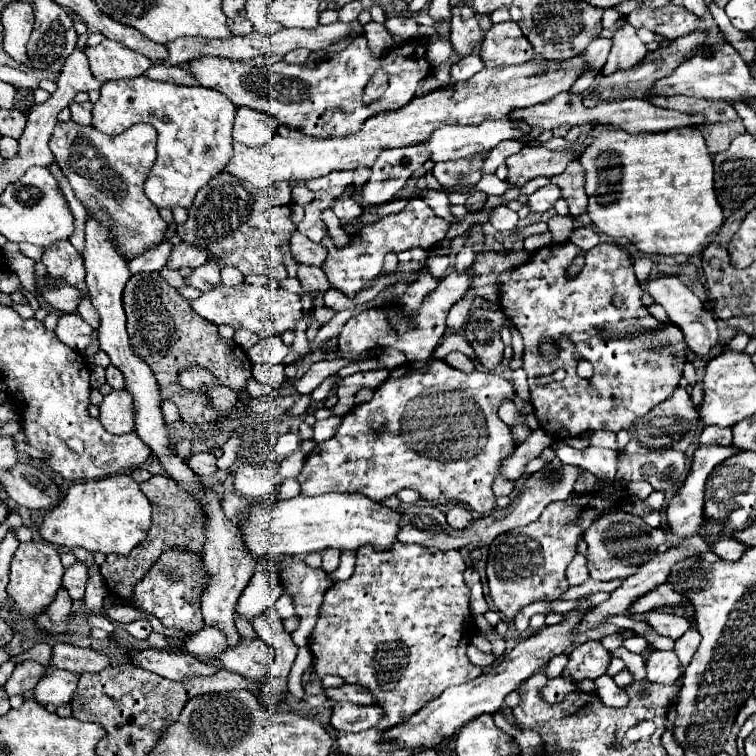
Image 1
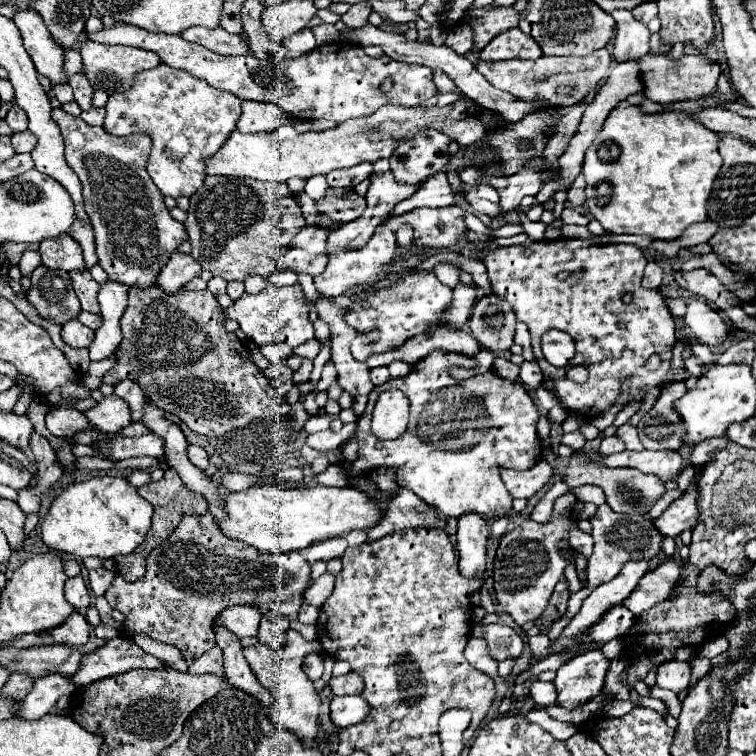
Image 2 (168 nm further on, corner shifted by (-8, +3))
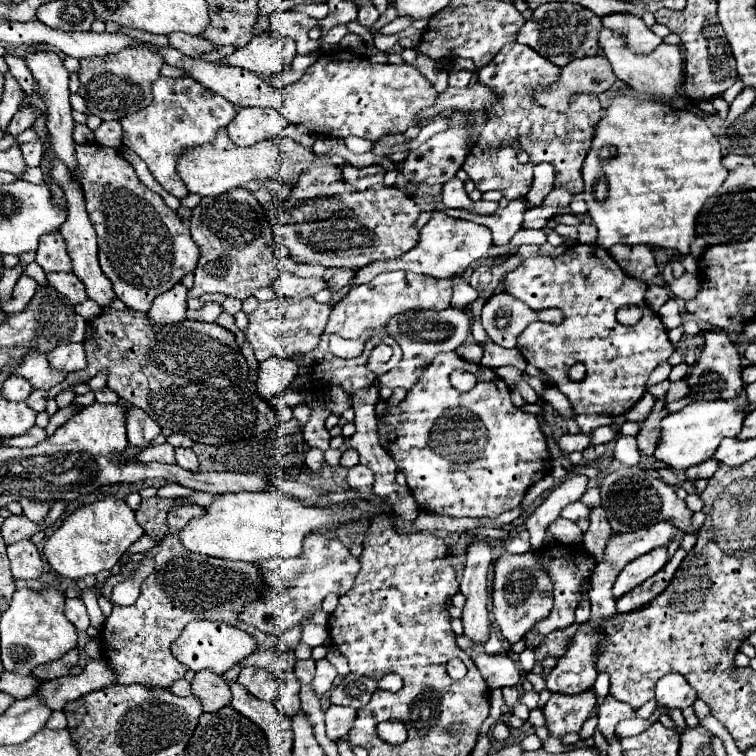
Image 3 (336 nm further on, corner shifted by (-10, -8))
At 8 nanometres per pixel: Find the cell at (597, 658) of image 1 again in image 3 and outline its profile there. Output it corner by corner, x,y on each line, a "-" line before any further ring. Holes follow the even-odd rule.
586,690
576,696
552,694
546,706
542,708
546,718
546,728
550,736
562,738
570,732
578,732
586,718
596,706
596,696
592,690

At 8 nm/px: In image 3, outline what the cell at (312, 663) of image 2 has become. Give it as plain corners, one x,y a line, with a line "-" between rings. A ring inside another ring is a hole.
308,658
308,660
296,660
294,672
296,672
296,676
298,676
298,680
302,684
310,684
312,678
314,678
314,660
312,658

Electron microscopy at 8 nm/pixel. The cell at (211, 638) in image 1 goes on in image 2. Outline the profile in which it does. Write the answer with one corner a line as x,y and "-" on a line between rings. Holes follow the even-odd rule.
218,647
206,651
202,657
198,657
190,667
190,673
214,673
214,675
222,675
222,651

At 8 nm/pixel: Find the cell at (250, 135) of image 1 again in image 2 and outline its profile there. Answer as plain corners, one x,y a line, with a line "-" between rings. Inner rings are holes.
242,101
242,115
236,127
242,133
270,133
284,123
290,123
290,115
284,113
278,105

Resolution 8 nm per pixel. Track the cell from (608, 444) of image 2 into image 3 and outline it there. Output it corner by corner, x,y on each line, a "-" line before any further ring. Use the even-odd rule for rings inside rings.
620,436
616,440
616,448
614,448
614,458
626,466
634,466
640,460
638,448
636,448
636,438
634,436

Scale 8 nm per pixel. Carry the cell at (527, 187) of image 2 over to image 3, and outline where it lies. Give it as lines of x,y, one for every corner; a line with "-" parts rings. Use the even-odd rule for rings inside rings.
520,198
520,200
512,200
506,208
498,208
494,214
474,216
470,212
464,212
462,218
470,218
472,222
478,222
478,224
488,226
492,230
494,244
496,246
504,246
522,228
524,212
526,212
526,202

